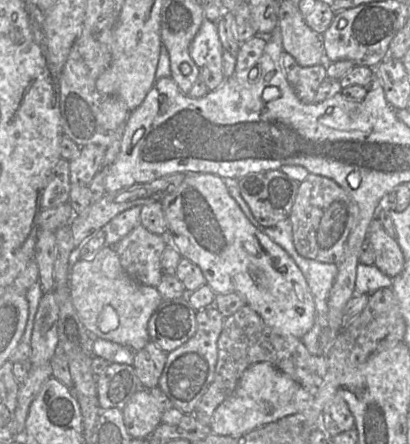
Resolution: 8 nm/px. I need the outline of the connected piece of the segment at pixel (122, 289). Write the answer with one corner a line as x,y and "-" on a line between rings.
103,246
93,257
75,260
70,271
69,288
81,322
94,336
134,352
149,342
148,320
163,299
156,287
140,284
124,271
114,247

